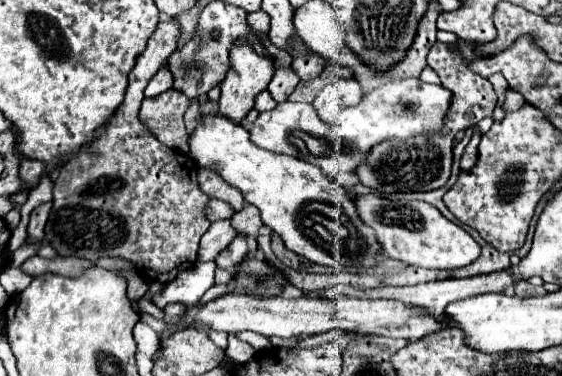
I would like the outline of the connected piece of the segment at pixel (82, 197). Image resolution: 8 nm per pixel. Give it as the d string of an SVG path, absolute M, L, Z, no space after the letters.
M176 17L166 23L158 23L156 31L150 35L146 49L138 55L136 67L128 77L126 99L110 119L106 133L96 139L86 151L74 155L54 181L52 189L52 211L46 223L46 241L54 247L58 255L72 255L82 259L100 257L120 257L130 261L140 273L156 279L158 283L170 283L176 275L196 263L196 251L202 235L208 231L210 221L206 219L206 205L210 197L200 189L198 165L184 153L178 153L164 143L160 143L150 129L138 119L138 111L144 99L144 89L156 71L166 63L168 55L176 51L176 43L182 35L182 27Z

